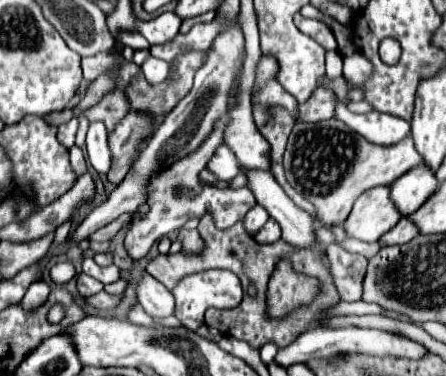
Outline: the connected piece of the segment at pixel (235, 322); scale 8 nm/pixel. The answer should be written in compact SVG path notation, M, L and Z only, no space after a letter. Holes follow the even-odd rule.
M205 215L205 217L201 217L197 231L199 231L201 239L205 241L205 249L201 253L183 253L183 251L179 251L175 255L171 255L171 253L169 255L157 255L157 257L153 257L147 263L147 273L153 275L157 281L161 281L167 289L171 289L177 283L177 279L181 279L185 275L197 273L197 271L219 269L219 267L233 271L241 279L243 301L235 309L229 309L229 311L211 307L207 311L207 315L205 315L205 323L211 325L211 327L217 327L223 335L231 335L231 337L235 337L239 341L249 343L255 351L261 351L261 347L267 345L267 343L275 343L279 349L285 349L299 335L321 327L321 322L326 323L331 318L325 311L320 312L319 310L327 310L341 301L341 297L337 293L337 287L333 283L333 275L331 275L329 263L323 257L323 247L321 245L315 245L313 249L303 249L303 253L299 253L301 261L295 261L297 249L293 245L287 245L283 239L279 239L275 243L269 243L269 245L259 245L245 231L243 221L237 221L229 229L217 229L213 217ZM277 257L289 257L289 259L293 259L293 265L297 269L301 269L303 273L309 273L311 277L321 279L325 293L321 297L317 297L315 303L304 305L292 311L283 319L269 319L265 311L265 295L269 273L273 273L273 265L277 263Z

